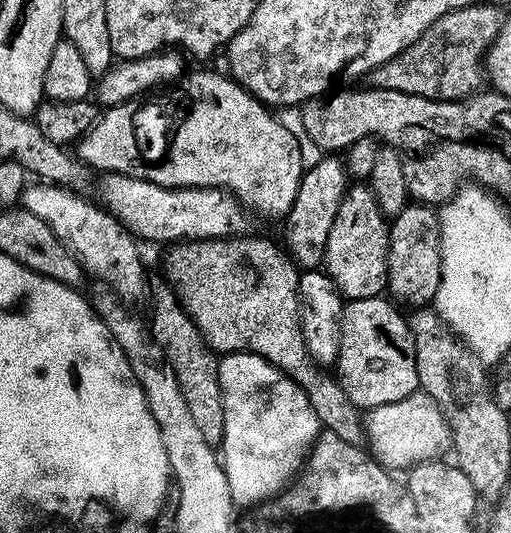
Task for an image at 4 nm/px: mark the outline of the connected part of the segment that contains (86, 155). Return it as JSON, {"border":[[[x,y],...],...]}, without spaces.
{"border":[[[216,68],[197,70],[189,78],[187,93],[192,98],[190,112],[173,130],[168,150],[160,162],[145,165],[144,162],[135,160],[136,151],[133,150],[133,134],[130,133],[129,126],[129,108],[125,104],[108,107],[97,119],[97,123],[76,141],[77,160],[93,170],[95,168],[101,170],[100,172],[133,175],[167,189],[205,187],[225,191],[254,215],[257,213],[265,218],[284,219],[291,204],[295,204],[301,175],[307,169],[305,159],[301,156],[302,143],[287,128],[283,128],[278,115],[270,107],[254,98],[248,90],[244,90],[228,73]]]}

